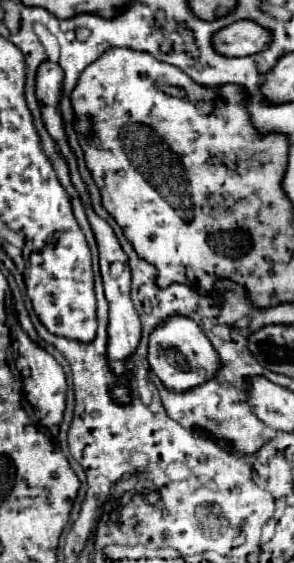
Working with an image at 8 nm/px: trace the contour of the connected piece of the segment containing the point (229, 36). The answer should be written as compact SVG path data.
M235 21L213 35L213 49L225 57L245 57L267 47L271 33L253 21Z

